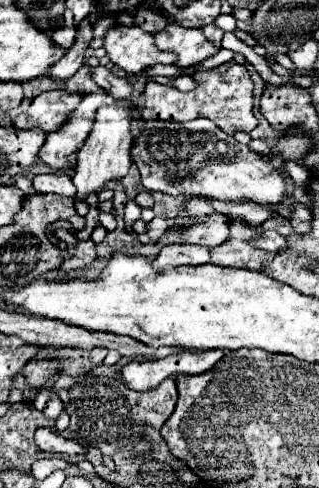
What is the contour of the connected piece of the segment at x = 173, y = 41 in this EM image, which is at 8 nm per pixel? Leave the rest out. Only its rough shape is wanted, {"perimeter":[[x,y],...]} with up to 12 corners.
{"perimeter":[[169,23],[153,37],[173,51],[179,67],[197,65],[219,51],[201,29]]}

